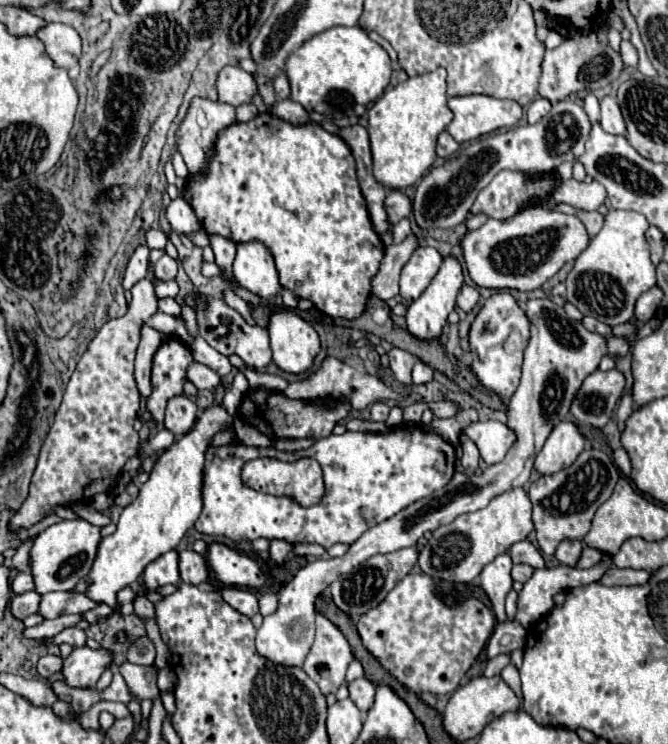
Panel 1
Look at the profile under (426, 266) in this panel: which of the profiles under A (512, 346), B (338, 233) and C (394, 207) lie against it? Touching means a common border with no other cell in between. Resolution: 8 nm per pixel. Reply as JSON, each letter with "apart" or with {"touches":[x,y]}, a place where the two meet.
{"A":"apart","B":"apart","C":"apart"}

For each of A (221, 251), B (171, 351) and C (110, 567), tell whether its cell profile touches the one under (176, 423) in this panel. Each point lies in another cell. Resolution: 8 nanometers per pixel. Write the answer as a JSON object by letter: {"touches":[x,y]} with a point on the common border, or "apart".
{"A":"apart","B":{"touches":[166,404]},"C":{"touches":[191,425]}}

